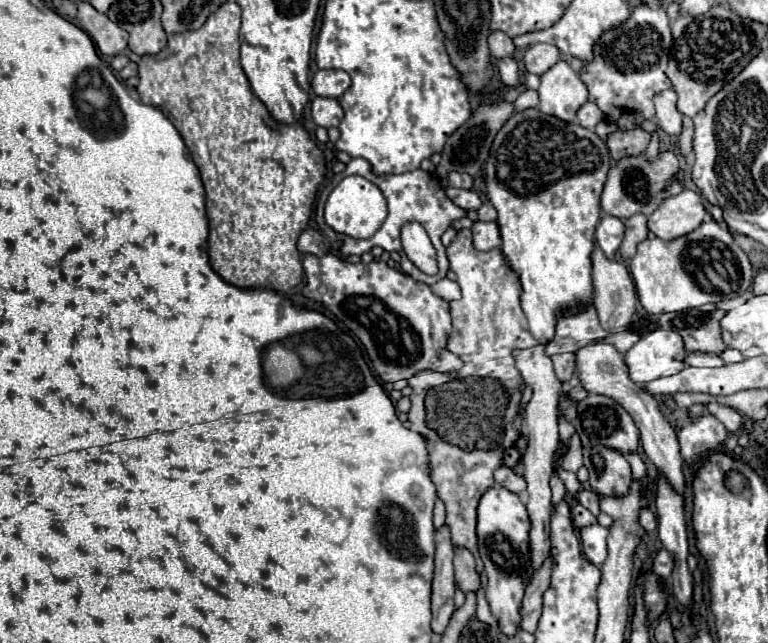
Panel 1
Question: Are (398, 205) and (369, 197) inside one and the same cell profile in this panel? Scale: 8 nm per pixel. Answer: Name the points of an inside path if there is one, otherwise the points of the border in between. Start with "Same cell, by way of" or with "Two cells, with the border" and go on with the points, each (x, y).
Two cells, with the border (368, 238), (373, 237), (381, 228), (388, 215), (387, 200), (383, 192), (377, 185), (367, 181), (367, 179), (360, 175), (345, 177), (336, 186)

